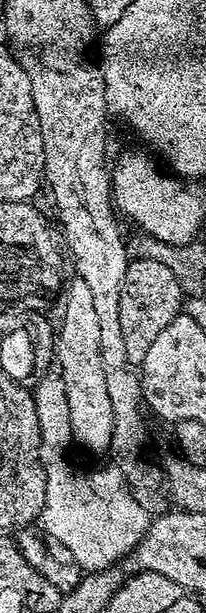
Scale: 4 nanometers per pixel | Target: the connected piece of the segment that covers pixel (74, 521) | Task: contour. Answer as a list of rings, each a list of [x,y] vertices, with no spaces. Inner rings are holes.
[[[59,371],[48,375],[31,389],[40,427],[40,446],[44,463],[46,502],[38,521],[39,527],[68,546],[77,566],[85,573],[115,565],[128,555],[144,537],[150,523],[145,505],[139,504],[128,488],[121,469],[100,468],[97,472],[79,472],[68,461],[68,444],[73,443],[70,404],[66,402],[64,379]]]

